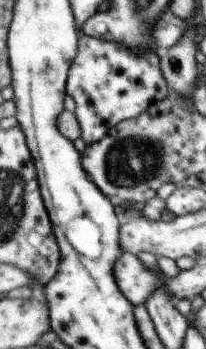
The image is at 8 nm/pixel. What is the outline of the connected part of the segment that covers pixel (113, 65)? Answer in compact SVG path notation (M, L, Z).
M87 36L79 41L66 90L76 102L75 115L81 138L87 145L102 141L111 129L127 119L139 117L155 102L168 96L167 80L155 48L136 54L124 44Z

